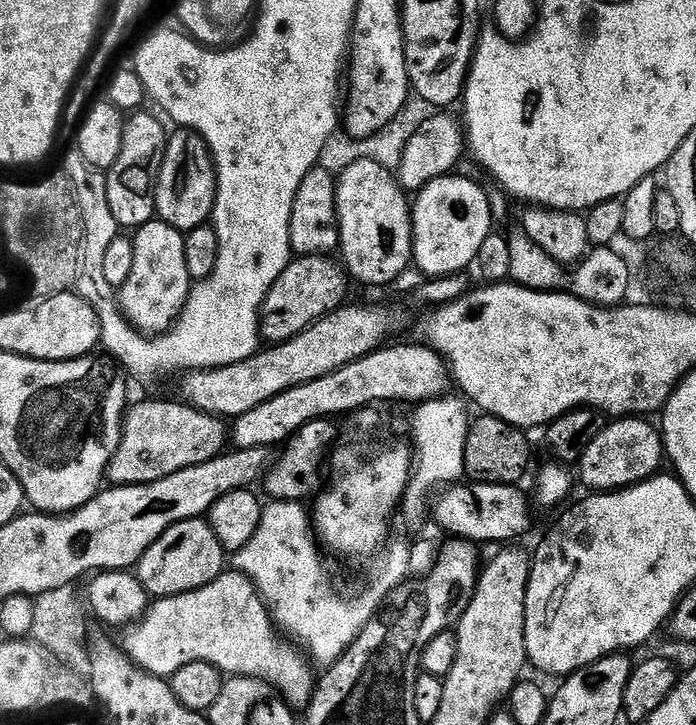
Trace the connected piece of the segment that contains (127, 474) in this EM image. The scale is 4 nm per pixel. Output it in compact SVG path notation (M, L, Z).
M148 400L145 404L135 405L131 409L132 418L128 421L129 434L123 440L124 445L116 452L111 464L107 467L106 476L116 486L125 484L153 484L175 472L193 468L196 464L205 464L225 451L226 428L223 419L199 412L187 402L175 404L172 400Z

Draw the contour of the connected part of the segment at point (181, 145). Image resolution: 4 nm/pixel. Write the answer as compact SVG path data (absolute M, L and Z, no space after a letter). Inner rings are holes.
M176 130L170 138L179 154L165 153L160 162L154 185L156 216L187 234L209 223L212 207L216 205L216 166L208 145L197 132Z

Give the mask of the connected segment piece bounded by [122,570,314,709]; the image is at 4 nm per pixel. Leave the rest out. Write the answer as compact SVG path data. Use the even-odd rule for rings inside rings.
M225 570L218 578L214 578L214 582L198 590L183 592L180 596L165 596L153 604L156 605L149 612L147 609L135 623L123 629L125 630L123 651L141 669L146 667L146 662L156 662L160 664L159 675L168 678L183 664L206 662L236 678L255 678L269 685L277 684L284 691L285 698L296 708L303 709L308 704L314 687L314 675L312 676L311 670L308 669L309 661L291 643L282 639L269 613L268 605L260 597L260 591L256 589L252 579L243 572Z

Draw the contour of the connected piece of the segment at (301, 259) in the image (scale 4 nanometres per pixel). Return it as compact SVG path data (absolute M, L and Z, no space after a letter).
M327 255L296 256L286 266L286 270L282 270L282 274L264 297L258 317L258 329L268 339L269 345L293 340L299 332L306 331L311 324L328 313L335 312L345 303L344 290L349 281L346 279L345 269L337 264Z

